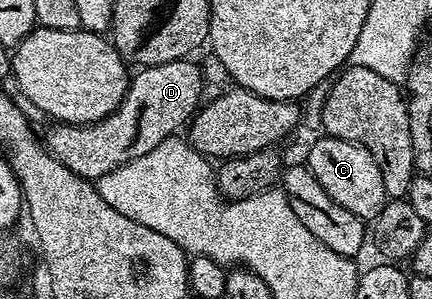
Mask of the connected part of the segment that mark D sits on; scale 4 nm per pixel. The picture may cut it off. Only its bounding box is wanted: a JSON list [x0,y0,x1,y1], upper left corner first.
[44,58,202,180]

